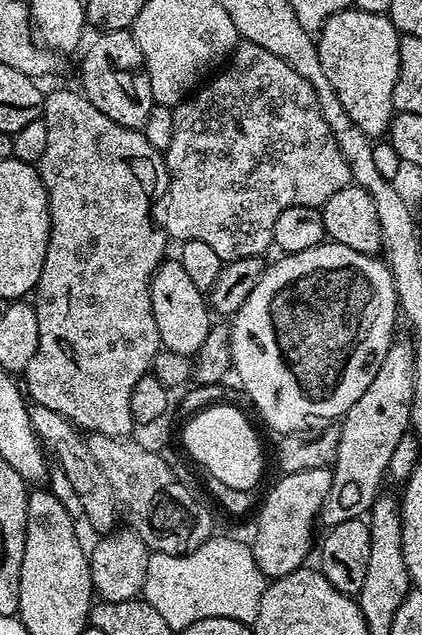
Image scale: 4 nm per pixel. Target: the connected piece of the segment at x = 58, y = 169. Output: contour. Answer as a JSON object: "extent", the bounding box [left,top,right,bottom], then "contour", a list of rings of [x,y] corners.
{"extent":[22,89,170,438],"contour":[[[56,89],[53,93],[49,92],[45,96],[42,110],[47,138],[46,151],[43,152],[38,162],[38,168],[42,183],[48,192],[48,214],[52,220],[52,230],[48,240],[46,259],[42,263],[42,275],[34,290],[34,306],[38,319],[37,350],[34,351],[33,358],[22,372],[22,379],[28,384],[26,393],[33,402],[56,411],[58,415],[64,416],[81,430],[87,431],[89,434],[101,433],[107,437],[127,438],[131,434],[128,432],[134,429],[130,411],[130,395],[134,391],[138,379],[142,379],[151,370],[152,360],[162,348],[158,335],[158,323],[154,323],[154,311],[150,303],[150,287],[156,269],[161,261],[165,260],[164,248],[170,245],[170,238],[153,221],[152,206],[154,194],[168,188],[168,166],[164,163],[164,153],[150,147],[150,143],[146,143],[141,130],[122,127],[122,123],[114,123],[114,119],[102,115],[102,111],[98,111],[98,107],[94,107],[94,103],[90,103],[90,99],[86,99],[83,92],[73,89]]]}

